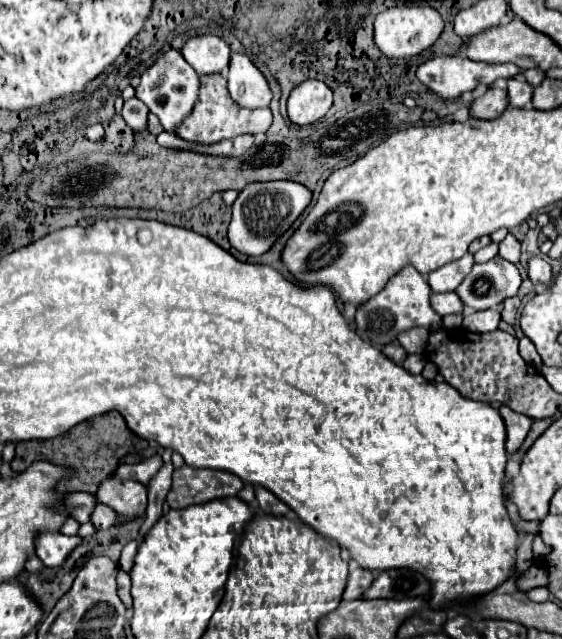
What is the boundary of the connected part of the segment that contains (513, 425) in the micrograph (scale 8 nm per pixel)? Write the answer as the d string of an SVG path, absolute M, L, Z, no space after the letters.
M500 407L500 415L504 417L504 423L506 423L506 433L508 433L508 441L506 441L506 449L510 453L518 451L522 441L526 439L526 433L530 429L530 425L534 423L532 419L528 419L526 415L520 415L516 411L512 411L510 407Z

